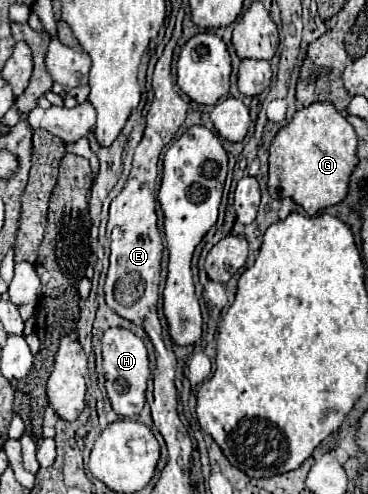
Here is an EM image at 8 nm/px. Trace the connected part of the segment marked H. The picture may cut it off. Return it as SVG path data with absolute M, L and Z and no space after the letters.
M109 328L103 334L101 346L103 346L103 368L105 368L105 378L107 378L105 388L107 388L111 406L119 416L133 418L145 406L145 390L147 390L149 374L151 374L147 348L139 336L135 336L131 330L125 330L125 328Z

